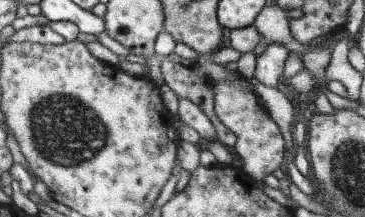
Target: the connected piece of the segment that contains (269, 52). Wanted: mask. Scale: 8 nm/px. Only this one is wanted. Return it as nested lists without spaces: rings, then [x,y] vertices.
[[[269,43],[257,55],[255,75],[257,82],[273,88],[281,88],[281,78],[290,50],[283,43]]]

